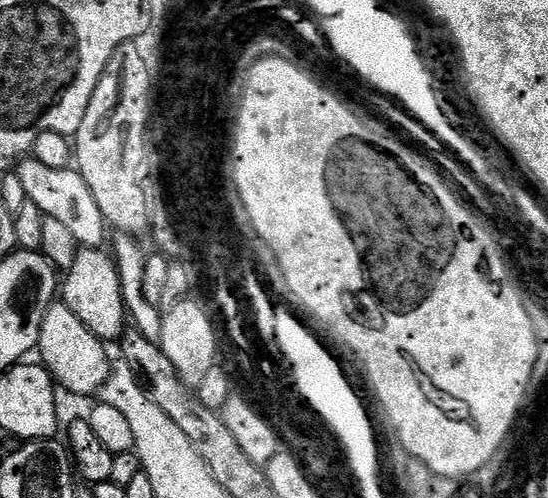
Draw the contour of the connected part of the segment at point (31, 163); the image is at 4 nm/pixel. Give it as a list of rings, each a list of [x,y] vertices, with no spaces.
[[[23,157],[18,160],[17,174],[21,177],[27,199],[33,201],[33,205],[37,205],[46,218],[66,225],[80,248],[104,246],[103,238],[109,232],[109,224],[101,209],[97,209],[97,197],[93,197],[80,171],[70,166],[53,169],[50,165],[41,165],[41,161],[34,157]]]

